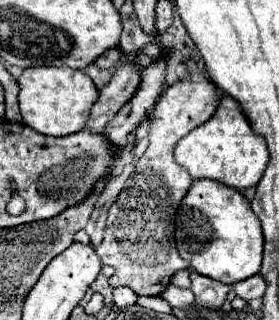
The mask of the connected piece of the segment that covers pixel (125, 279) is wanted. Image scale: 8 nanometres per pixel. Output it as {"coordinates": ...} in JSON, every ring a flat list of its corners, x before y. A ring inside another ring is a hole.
{"coordinates":[[193,58,187,60,187,70,189,76,167,86,155,108,149,112,149,146,137,160,135,172,127,178,125,188,111,206,105,238,99,248,95,248,101,262,117,270,109,278,109,284,129,286,137,296,159,296,175,272,189,268,173,242,173,218,193,178,175,162,173,150,185,134,211,118,225,92,203,76]]}

